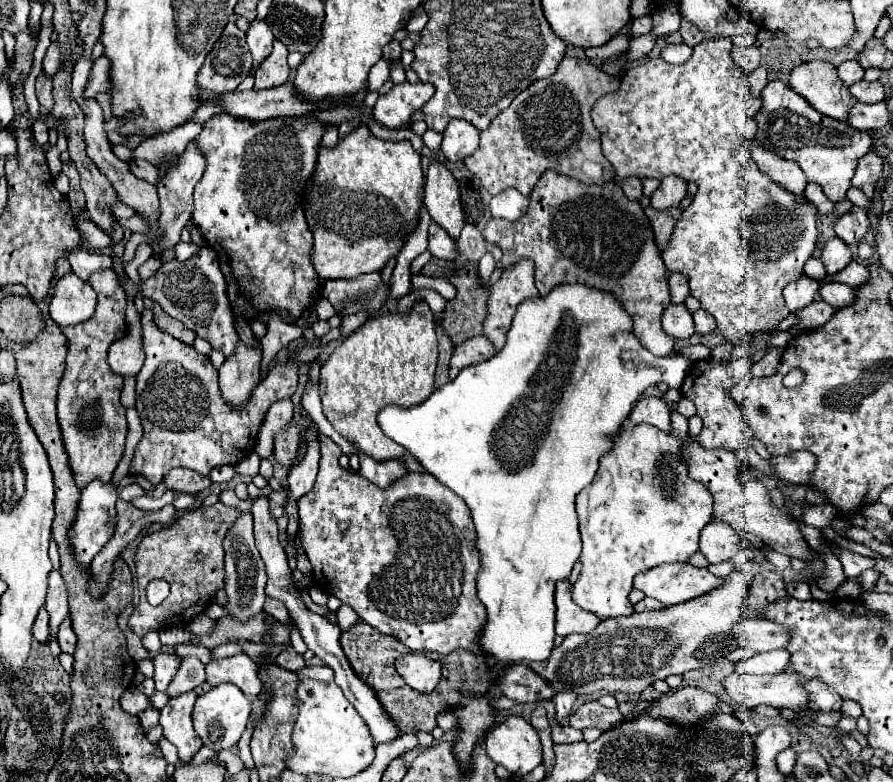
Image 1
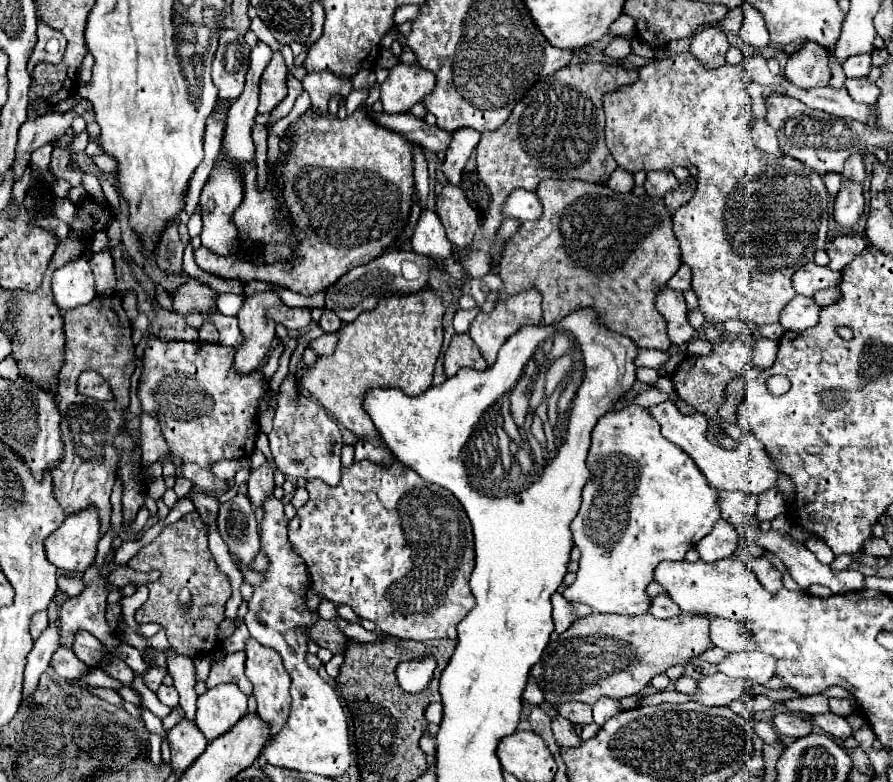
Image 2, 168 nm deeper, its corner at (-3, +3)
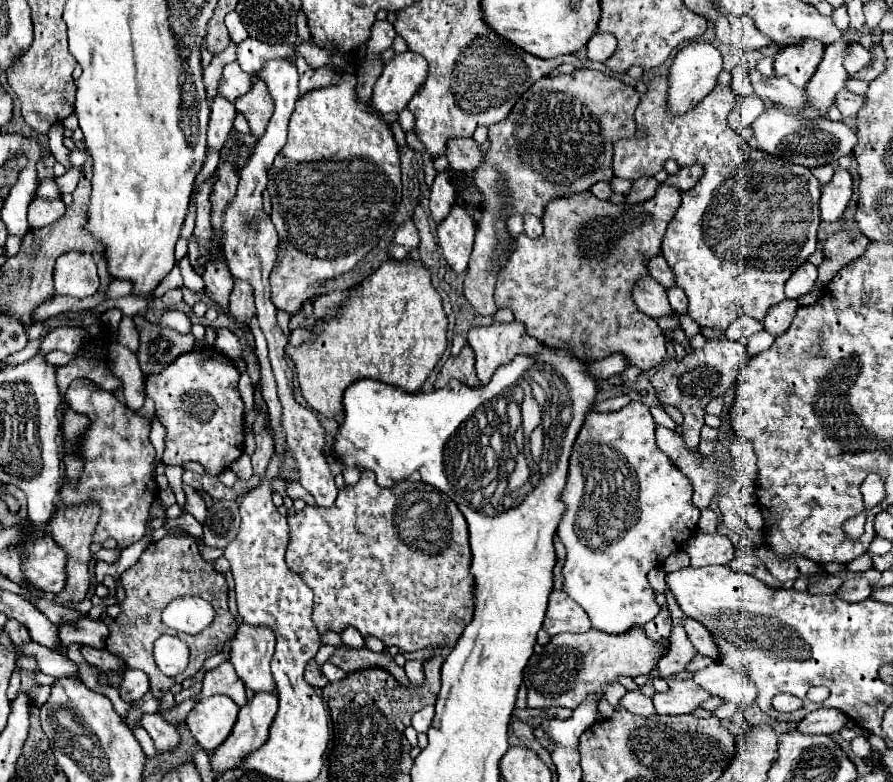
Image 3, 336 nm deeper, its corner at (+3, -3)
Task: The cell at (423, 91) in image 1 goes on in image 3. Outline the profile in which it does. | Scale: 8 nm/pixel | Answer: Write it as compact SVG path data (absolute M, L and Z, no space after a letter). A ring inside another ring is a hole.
M396 53L382 69L374 85L372 107L380 113L400 113L426 81L428 63L422 55Z

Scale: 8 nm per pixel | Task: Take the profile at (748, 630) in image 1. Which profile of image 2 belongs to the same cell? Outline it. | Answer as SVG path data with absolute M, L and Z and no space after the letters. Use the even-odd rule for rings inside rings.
M714 619L710 623L710 637L712 643L720 649L726 649L730 653L736 651L754 651L756 643L752 641L748 629L740 625L740 621L730 619Z

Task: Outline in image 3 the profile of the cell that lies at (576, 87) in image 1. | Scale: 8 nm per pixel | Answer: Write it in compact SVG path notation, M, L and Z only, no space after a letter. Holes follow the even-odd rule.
M574 69L572 75L552 75L542 77L536 81L518 101L516 107L510 111L508 119L490 125L490 151L486 153L484 167L476 173L476 187L486 197L486 211L476 231L476 243L472 251L472 259L468 265L468 273L464 279L464 297L470 301L470 305L480 315L494 315L498 311L494 303L494 285L498 267L492 263L492 255L496 251L496 231L494 231L494 219L500 211L500 195L496 189L498 179L506 179L508 185L508 203L506 213L518 213L518 215L544 215L544 207L556 199L556 197L568 197L574 193L588 191L598 181L610 181L614 177L612 173L612 145L618 139L632 139L636 131L634 111L640 103L640 93L634 87L624 85L620 79L614 79L600 71L590 69Z

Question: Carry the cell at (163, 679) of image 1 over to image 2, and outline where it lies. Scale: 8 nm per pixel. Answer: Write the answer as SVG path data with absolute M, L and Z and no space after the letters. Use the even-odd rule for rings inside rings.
M152 665L150 669L148 669L148 673L144 675L144 681L146 681L146 687L150 689L150 691L158 691L158 687L162 685L162 679L166 677L166 667L156 667L156 665Z

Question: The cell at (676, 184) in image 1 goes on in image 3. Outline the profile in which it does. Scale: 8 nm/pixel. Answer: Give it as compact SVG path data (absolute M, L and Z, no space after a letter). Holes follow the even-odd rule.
M642 177L642 179L634 181L630 193L626 195L626 203L644 203L644 201L652 199L658 185L660 183L654 177Z

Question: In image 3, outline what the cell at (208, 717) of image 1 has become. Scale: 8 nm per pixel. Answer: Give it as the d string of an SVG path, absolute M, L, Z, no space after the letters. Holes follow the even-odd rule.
M212 695L194 705L186 725L206 753L216 751L230 735L238 717L238 705L226 695Z

